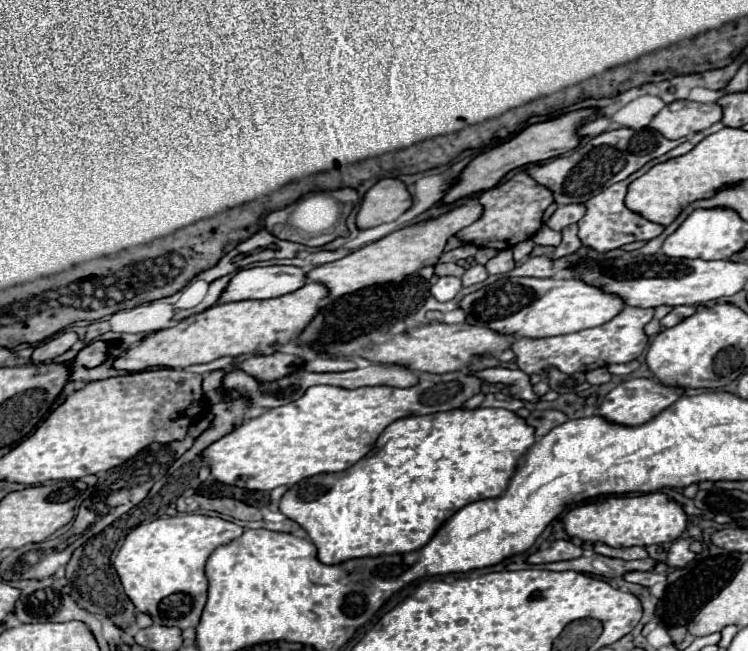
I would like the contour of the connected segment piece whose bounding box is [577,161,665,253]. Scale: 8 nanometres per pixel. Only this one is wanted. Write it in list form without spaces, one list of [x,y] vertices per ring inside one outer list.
[[[653,161],[645,163],[637,173],[629,175],[625,181],[619,181],[619,183],[613,183],[611,187],[603,189],[599,195],[591,197],[585,205],[587,205],[587,213],[585,217],[577,223],[579,225],[579,239],[583,245],[587,247],[593,247],[595,251],[599,253],[605,253],[605,251],[611,251],[611,249],[617,249],[617,247],[623,247],[627,243],[635,243],[635,241],[649,241],[653,237],[657,237],[665,227],[663,225],[657,225],[657,223],[651,223],[647,219],[643,219],[641,215],[629,211],[623,203],[625,199],[625,193],[627,193],[627,187],[633,179],[641,177],[643,173],[647,173],[649,169],[653,167]]]

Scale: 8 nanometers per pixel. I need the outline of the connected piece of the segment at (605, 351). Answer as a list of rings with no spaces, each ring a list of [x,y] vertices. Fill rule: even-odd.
[[[623,307],[623,311],[607,321],[605,325],[583,329],[569,335],[557,335],[547,339],[517,339],[511,345],[511,351],[517,355],[517,367],[527,375],[541,375],[547,377],[547,369],[553,365],[563,373],[577,373],[585,371],[583,367],[607,367],[613,363],[629,363],[637,359],[647,347],[647,335],[643,327],[653,319],[653,309],[637,309],[637,307]]]

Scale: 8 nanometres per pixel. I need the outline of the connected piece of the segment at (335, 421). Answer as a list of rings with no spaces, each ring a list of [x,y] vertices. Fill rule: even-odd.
[[[465,371],[443,373],[443,375],[419,373],[417,385],[405,387],[405,389],[397,389],[389,385],[375,385],[375,387],[361,387],[361,389],[315,385],[315,387],[309,387],[303,393],[303,397],[299,397],[297,401],[291,401],[289,405],[273,407],[261,413],[259,417],[253,417],[241,423],[231,433],[211,443],[201,453],[201,457],[209,465],[211,475],[223,485],[233,485],[233,487],[251,489],[251,491],[271,491],[279,485],[291,487],[307,477],[313,477],[319,473],[335,473],[335,471],[343,471],[355,465],[363,455],[371,451],[371,447],[375,445],[375,439],[393,421],[401,417],[409,417],[409,415],[431,415],[431,413],[459,409],[469,397],[473,397],[479,391],[481,391],[481,379],[471,377]]]

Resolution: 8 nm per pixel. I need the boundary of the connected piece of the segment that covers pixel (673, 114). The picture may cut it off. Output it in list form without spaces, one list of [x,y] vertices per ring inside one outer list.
[[[673,101],[665,105],[649,123],[651,129],[659,131],[667,139],[679,139],[691,131],[705,131],[713,123],[721,121],[721,107],[717,103],[693,103]]]

